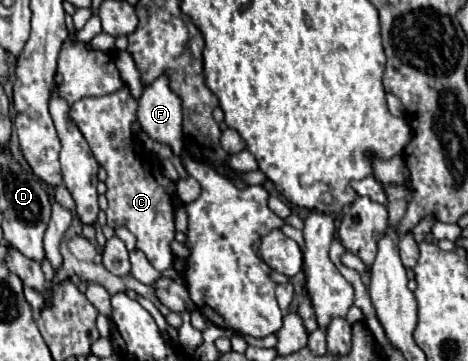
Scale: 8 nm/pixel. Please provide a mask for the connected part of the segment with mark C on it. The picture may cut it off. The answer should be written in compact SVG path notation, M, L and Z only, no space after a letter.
M128 88L100 96L100 98L82 98L70 106L70 118L80 128L86 138L94 158L108 172L108 210L106 220L108 226L118 228L126 226L138 240L136 248L140 248L156 270L166 270L174 264L174 254L170 250L170 242L174 240L174 210L180 206L176 196L176 182L168 180L156 166L142 158L142 150L138 148L132 136L132 122L136 120L138 102L130 96Z

